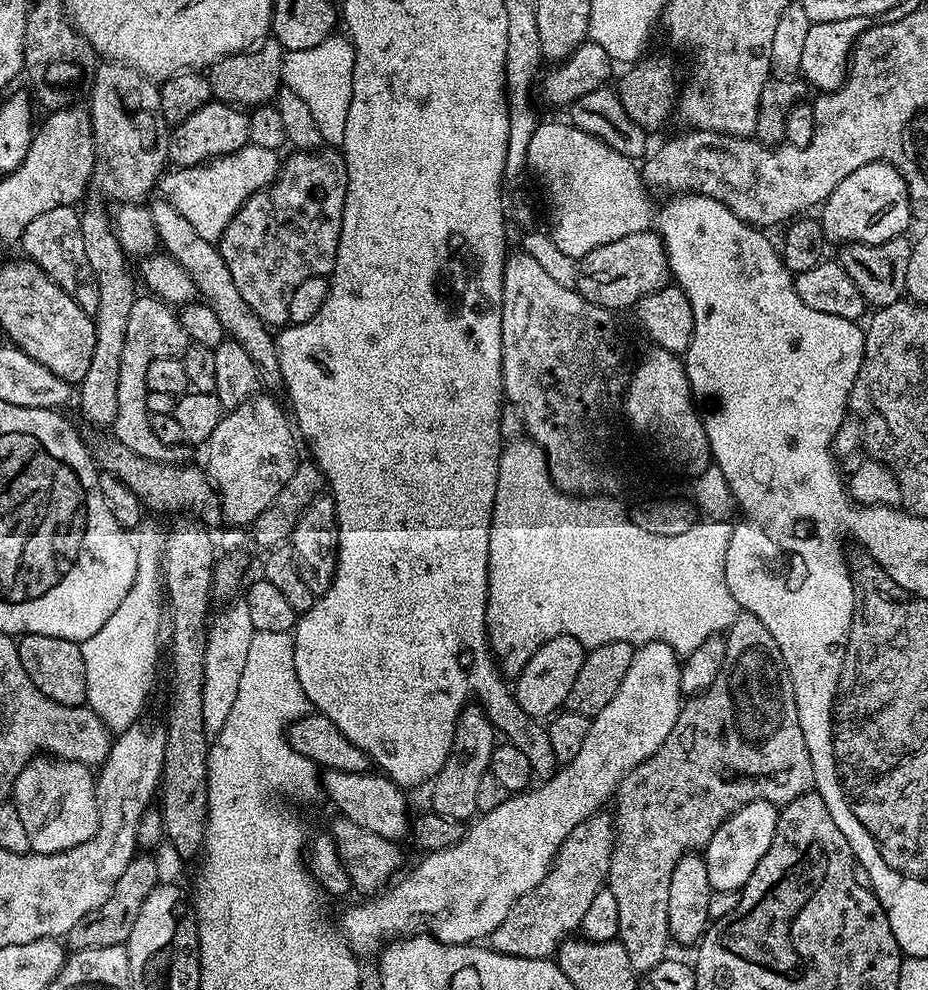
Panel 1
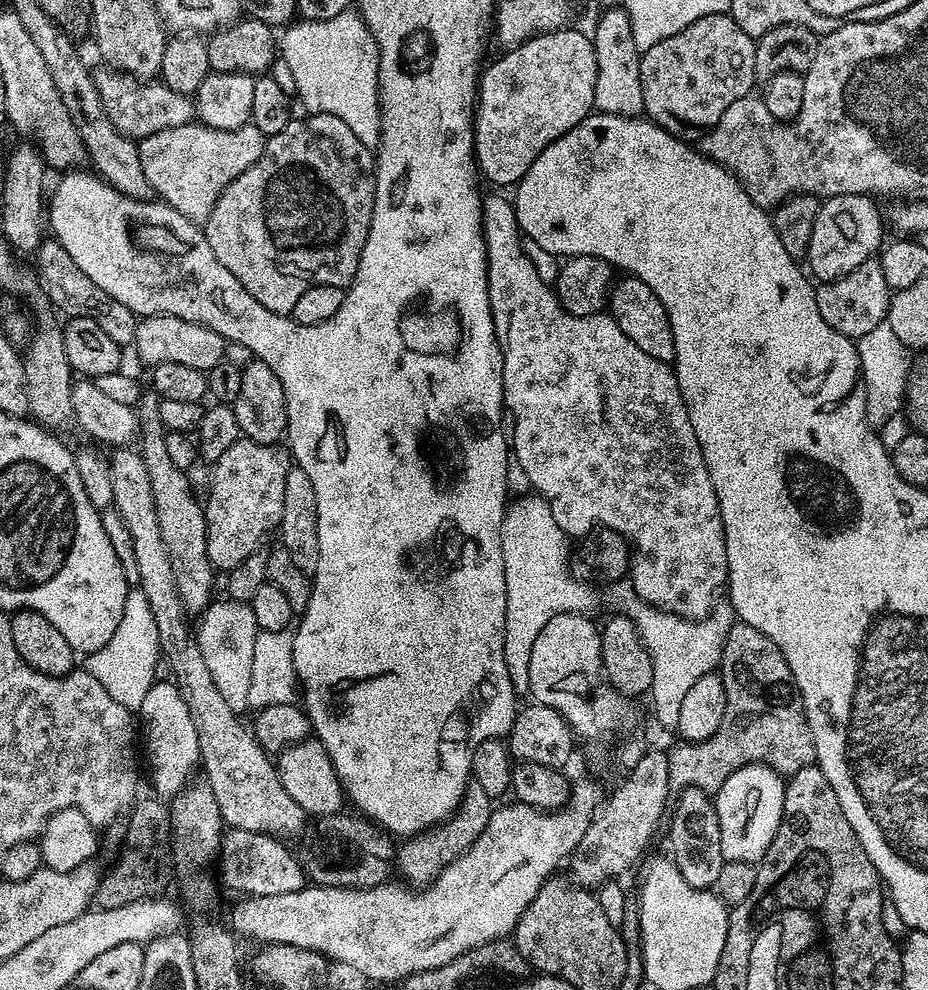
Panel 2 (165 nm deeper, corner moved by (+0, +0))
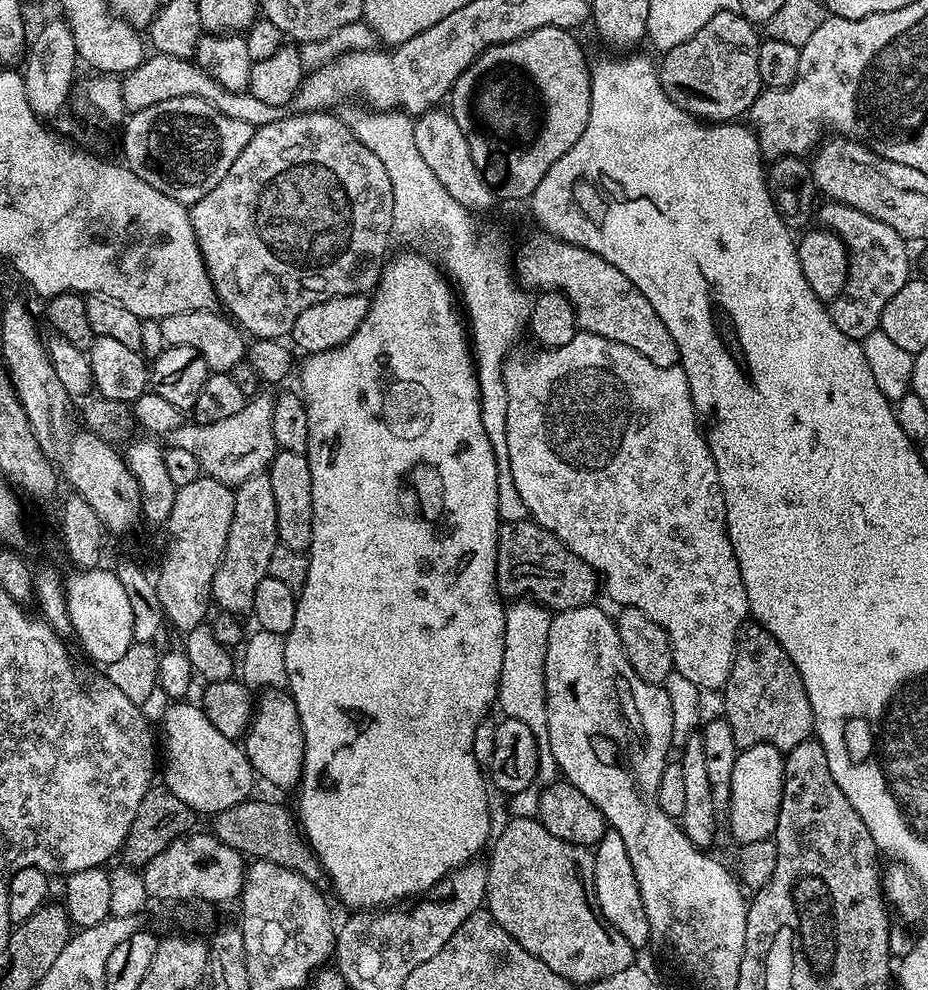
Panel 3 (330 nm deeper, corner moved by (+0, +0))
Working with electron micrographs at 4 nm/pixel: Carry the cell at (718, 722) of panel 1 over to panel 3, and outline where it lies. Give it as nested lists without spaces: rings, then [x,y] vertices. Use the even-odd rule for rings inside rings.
[[[750,628],[736,641],[732,669],[722,689],[722,716],[734,734],[737,749],[769,744],[786,754],[813,735],[810,698],[806,698],[806,686],[802,686],[802,678],[794,662],[790,662],[790,654],[763,628]]]

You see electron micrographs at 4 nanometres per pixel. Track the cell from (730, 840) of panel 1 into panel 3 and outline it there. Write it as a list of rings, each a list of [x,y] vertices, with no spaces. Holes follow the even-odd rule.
[[[755,744],[737,751],[726,805],[728,828],[737,845],[762,842],[775,833],[784,789],[784,757],[785,753],[769,744]]]

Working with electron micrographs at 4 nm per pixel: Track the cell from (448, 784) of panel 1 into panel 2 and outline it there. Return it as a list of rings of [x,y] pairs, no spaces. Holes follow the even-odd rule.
[[[470,782],[466,786],[462,802],[443,824],[429,828],[428,831],[421,832],[419,836],[405,839],[397,847],[394,857],[395,875],[408,886],[423,886],[432,883],[447,864],[457,860],[476,841],[478,834],[486,830],[486,822],[490,822],[493,811],[493,797],[483,792],[482,786]]]

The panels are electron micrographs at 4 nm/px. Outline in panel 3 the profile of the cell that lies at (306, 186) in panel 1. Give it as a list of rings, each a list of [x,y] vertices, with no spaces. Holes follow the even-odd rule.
[[[331,111],[301,112],[299,114],[281,115],[279,120],[263,124],[253,131],[250,142],[246,142],[246,150],[238,154],[234,166],[230,166],[228,176],[210,190],[197,204],[191,205],[190,215],[196,241],[204,259],[206,270],[210,274],[210,282],[216,291],[216,299],[223,311],[249,337],[257,340],[278,340],[291,333],[294,321],[302,310],[307,310],[318,302],[326,302],[326,298],[338,298],[350,294],[368,294],[375,289],[380,275],[384,273],[384,265],[388,252],[388,239],[393,239],[392,219],[394,218],[394,186],[390,186],[390,178],[386,175],[386,166],[382,161],[362,146],[358,138],[348,128],[343,119],[340,120]]]

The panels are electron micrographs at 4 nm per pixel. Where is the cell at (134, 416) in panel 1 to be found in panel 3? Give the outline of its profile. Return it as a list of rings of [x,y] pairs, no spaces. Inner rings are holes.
[[[190,310],[182,314],[170,314],[159,321],[165,345],[194,346],[194,350],[206,358],[206,366],[215,373],[209,375],[206,386],[202,386],[202,394],[198,394],[198,405],[202,410],[201,423],[218,422],[218,418],[230,418],[230,414],[238,414],[238,410],[242,410],[246,403],[246,397],[242,390],[238,390],[237,383],[229,373],[239,360],[245,359],[245,333],[227,315],[216,310]]]

